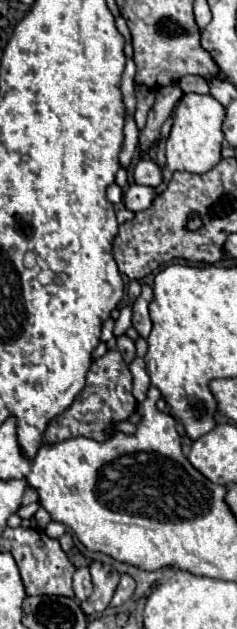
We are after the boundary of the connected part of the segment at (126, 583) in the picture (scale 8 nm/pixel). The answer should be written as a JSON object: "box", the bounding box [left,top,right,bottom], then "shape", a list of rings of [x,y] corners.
{"box":[111,575,135,607],"shape":[[[121,575],[121,583],[119,583],[119,587],[117,587],[117,591],[115,591],[113,599],[111,599],[111,605],[113,607],[115,605],[123,605],[125,601],[131,599],[133,593],[135,593],[135,581],[133,581],[133,577],[131,575]]]}

